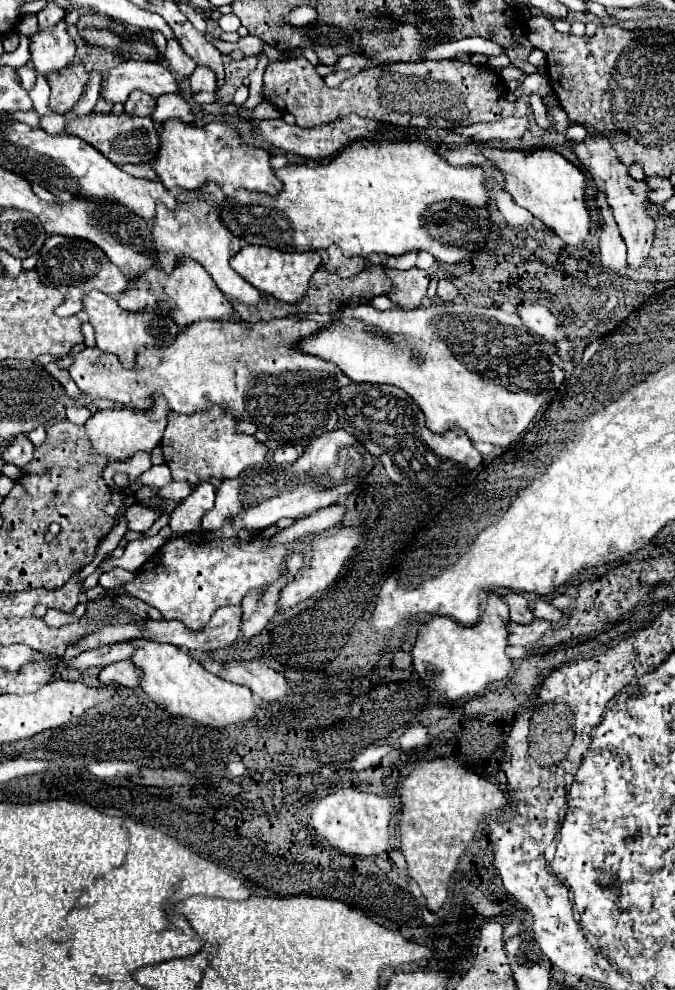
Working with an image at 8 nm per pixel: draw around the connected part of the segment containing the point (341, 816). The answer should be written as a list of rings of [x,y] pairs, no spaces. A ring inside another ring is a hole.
[[[353,788],[337,790],[329,796],[325,796],[315,808],[313,808],[313,830],[325,838],[333,848],[351,854],[351,856],[379,856],[387,852],[389,848],[389,822],[391,822],[393,810],[385,796],[371,794],[371,792],[359,792]]]

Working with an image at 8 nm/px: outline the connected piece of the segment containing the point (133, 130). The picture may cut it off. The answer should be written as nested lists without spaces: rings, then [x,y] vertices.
[[[89,114],[75,118],[65,128],[67,134],[83,138],[87,144],[97,148],[113,164],[153,164],[159,152],[159,130],[157,124],[147,118],[133,118],[127,114]]]

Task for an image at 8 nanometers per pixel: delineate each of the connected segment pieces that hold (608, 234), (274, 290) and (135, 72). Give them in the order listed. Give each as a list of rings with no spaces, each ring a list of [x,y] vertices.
[[[597,192],[597,206],[601,208],[601,216],[603,216],[603,228],[601,228],[601,236],[599,236],[601,266],[605,266],[605,272],[609,276],[619,276],[627,268],[625,242],[619,234],[619,228],[613,220],[613,212],[611,212],[603,192]]]
[[[245,246],[233,258],[231,266],[237,274],[241,274],[251,286],[261,290],[263,294],[271,294],[283,302],[299,302],[307,294],[309,278],[321,266],[319,254],[299,254],[299,252],[281,252],[267,246]]]
[[[125,60],[111,68],[109,78],[103,82],[101,98],[111,104],[119,104],[125,102],[133,90],[141,90],[157,98],[167,92],[177,92],[179,84],[175,74],[163,64]]]

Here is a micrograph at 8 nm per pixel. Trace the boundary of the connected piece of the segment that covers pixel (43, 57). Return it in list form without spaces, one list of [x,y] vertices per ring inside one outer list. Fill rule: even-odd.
[[[59,22],[51,30],[37,32],[31,38],[31,60],[35,70],[43,78],[63,70],[73,60],[73,56],[75,56],[75,44],[71,42],[63,22]]]

